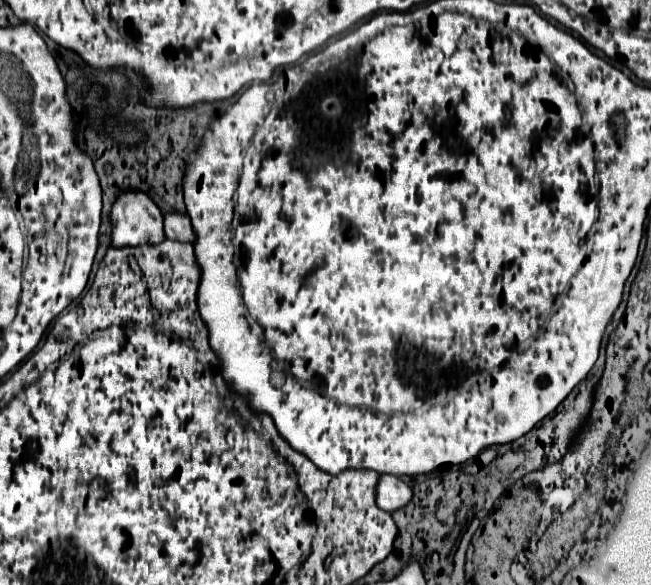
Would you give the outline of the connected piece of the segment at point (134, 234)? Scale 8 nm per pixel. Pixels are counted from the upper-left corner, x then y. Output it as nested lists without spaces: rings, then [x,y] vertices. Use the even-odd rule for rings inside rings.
[[[121,190],[111,206],[111,246],[139,246],[145,242],[161,242],[163,212],[149,194],[139,190]]]

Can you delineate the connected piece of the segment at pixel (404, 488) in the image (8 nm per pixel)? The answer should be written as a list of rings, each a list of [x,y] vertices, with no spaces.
[[[383,474],[377,484],[377,506],[387,512],[395,512],[405,508],[413,498],[411,486],[407,486],[401,478]]]

